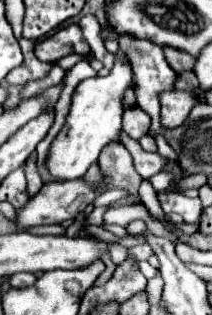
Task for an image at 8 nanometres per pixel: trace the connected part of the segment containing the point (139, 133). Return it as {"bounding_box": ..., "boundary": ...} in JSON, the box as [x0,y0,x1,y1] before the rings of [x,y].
{"bounding_box":[122,107,150,139],"boundary":[[[138,107],[126,109],[124,117],[122,117],[122,129],[126,129],[126,133],[134,139],[140,139],[144,135],[148,135],[150,131],[150,117],[146,117],[146,113]]]}

